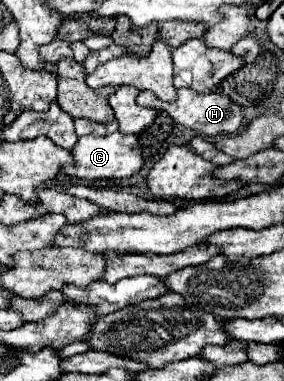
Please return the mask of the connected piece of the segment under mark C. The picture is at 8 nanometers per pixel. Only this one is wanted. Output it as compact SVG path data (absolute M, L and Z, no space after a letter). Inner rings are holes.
M114 132L110 136L82 136L78 138L76 146L72 148L74 156L74 166L66 166L64 172L82 180L98 180L98 178L110 178L110 180L120 180L120 178L130 178L140 168L144 166L144 156L142 156L142 146L138 142L138 136L134 134L122 134Z

